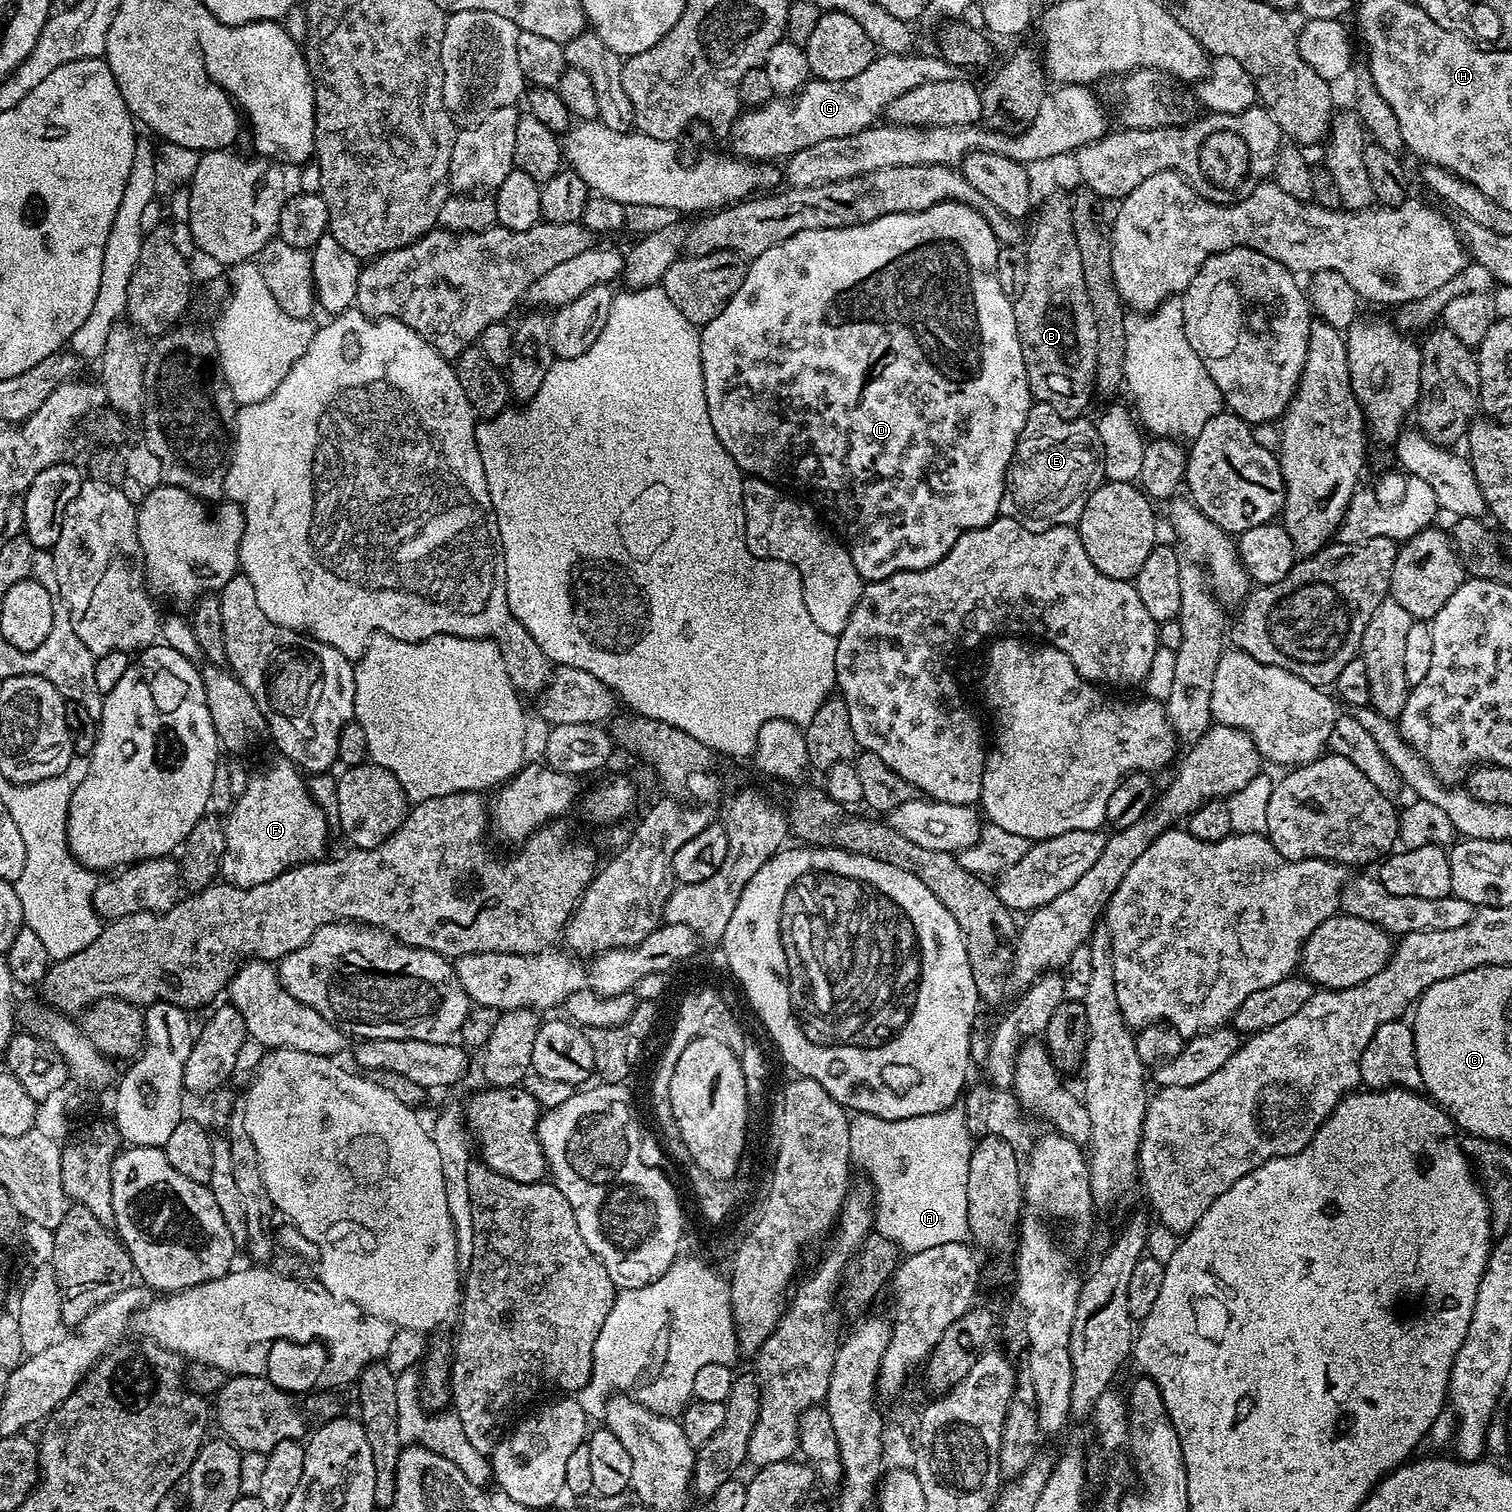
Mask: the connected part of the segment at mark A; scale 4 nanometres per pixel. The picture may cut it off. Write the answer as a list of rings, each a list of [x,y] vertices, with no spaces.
[[[947,1108],[909,1119],[882,1119],[868,1113],[855,1113],[850,1119],[851,1163],[862,1168],[874,1184],[873,1225],[875,1231],[887,1237],[905,1252],[921,1252],[949,1242],[963,1243],[968,1231],[969,1160],[974,1142],[966,1130],[963,1117]]]

